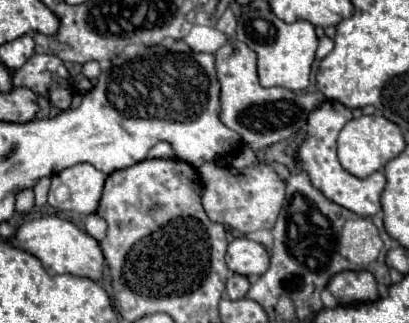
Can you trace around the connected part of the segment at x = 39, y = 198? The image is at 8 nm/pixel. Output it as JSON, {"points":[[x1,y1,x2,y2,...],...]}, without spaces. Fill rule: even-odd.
{"points":[[41,178,41,180,39,180,35,186,33,186,33,190,35,190,35,204,37,204,37,206,47,204,49,184,51,184,51,180,49,180,49,178]]}

